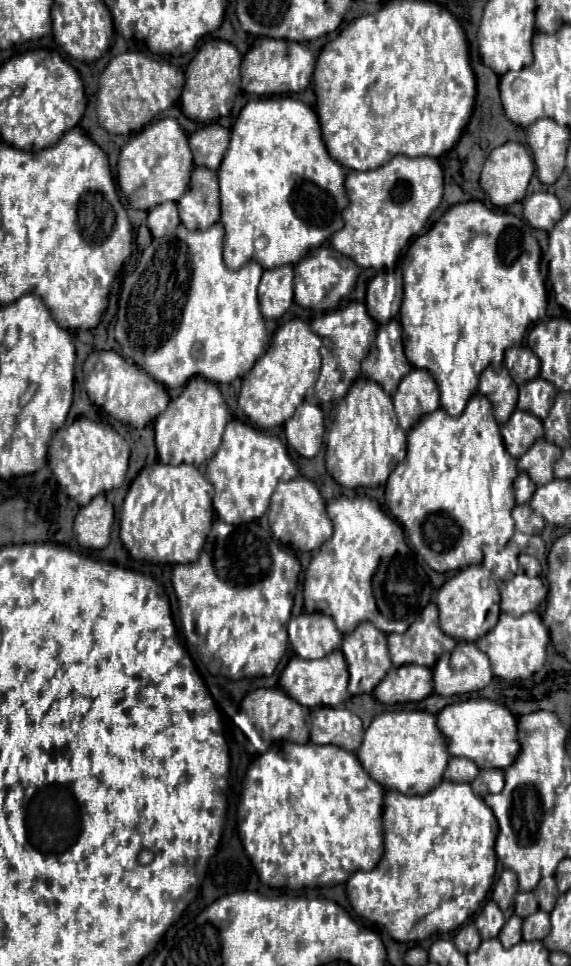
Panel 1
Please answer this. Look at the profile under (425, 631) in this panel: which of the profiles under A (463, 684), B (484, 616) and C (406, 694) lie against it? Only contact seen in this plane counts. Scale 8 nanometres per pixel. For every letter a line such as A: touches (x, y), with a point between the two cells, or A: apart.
A: touches (444, 653)
B: touches (440, 626)
C: touches (413, 663)

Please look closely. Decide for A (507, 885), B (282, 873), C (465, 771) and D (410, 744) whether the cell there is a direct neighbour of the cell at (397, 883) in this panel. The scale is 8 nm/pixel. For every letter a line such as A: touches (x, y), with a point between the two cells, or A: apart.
A: touches (491, 888)
B: touches (382, 824)
C: touches (455, 781)
D: touches (416, 794)

